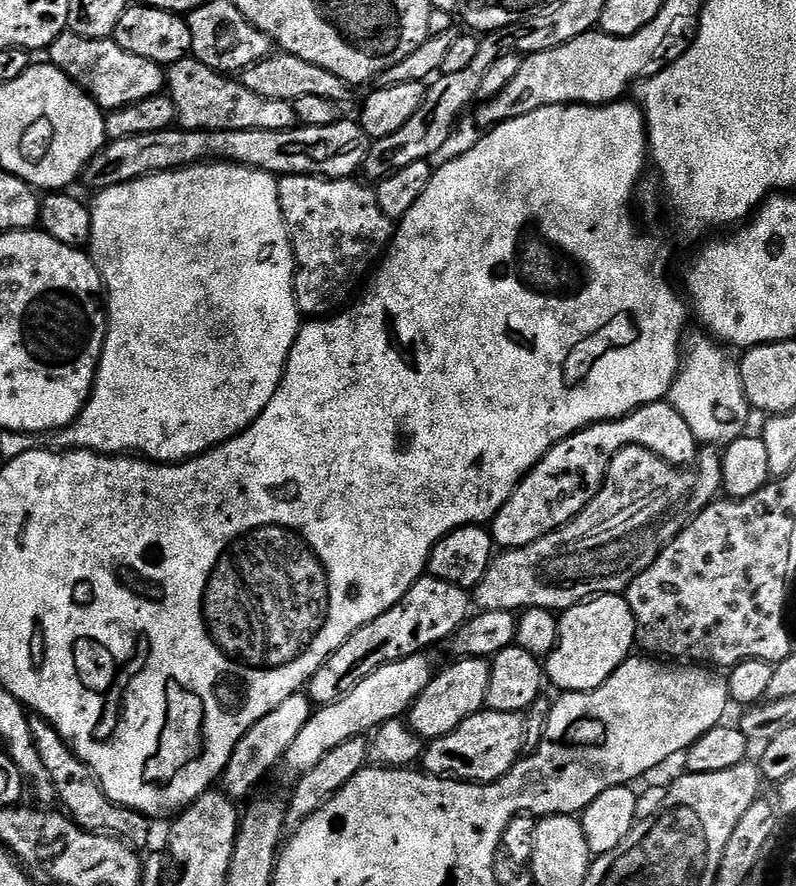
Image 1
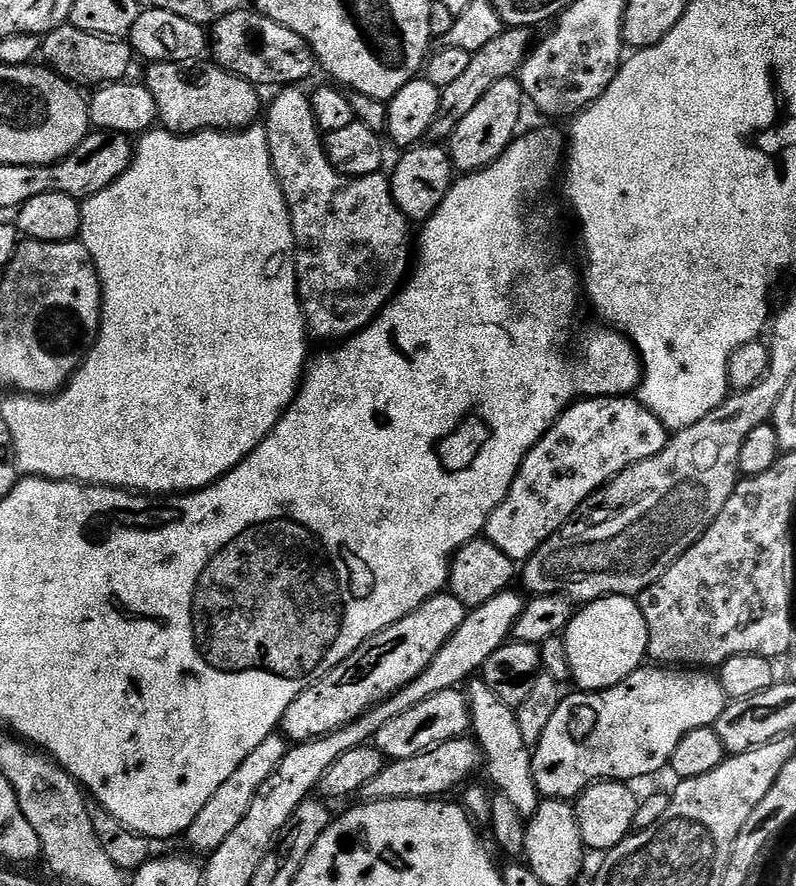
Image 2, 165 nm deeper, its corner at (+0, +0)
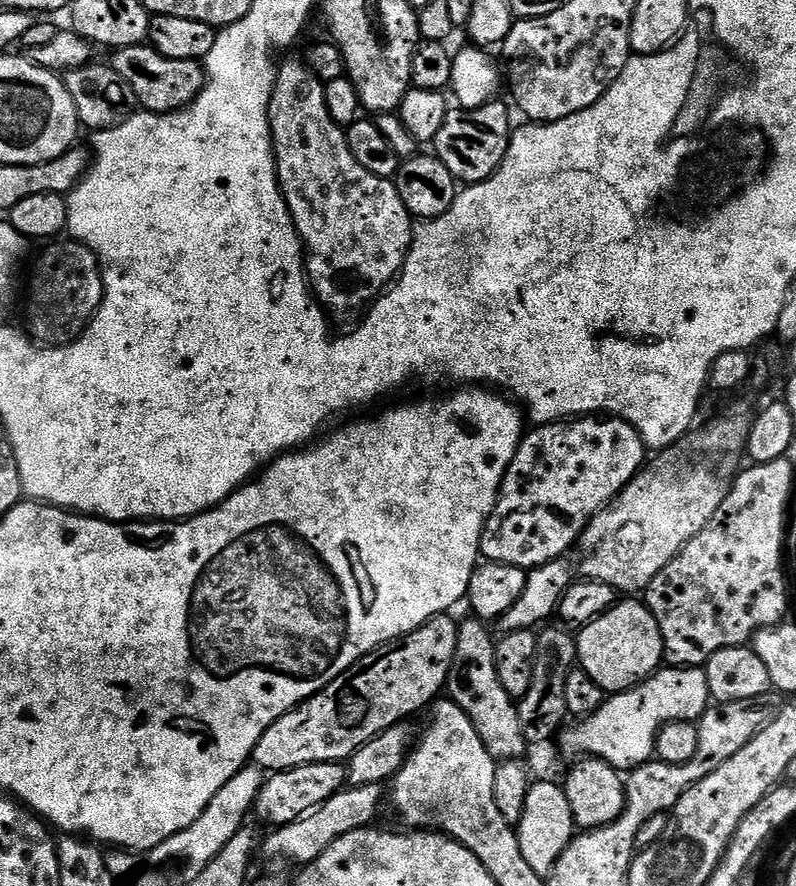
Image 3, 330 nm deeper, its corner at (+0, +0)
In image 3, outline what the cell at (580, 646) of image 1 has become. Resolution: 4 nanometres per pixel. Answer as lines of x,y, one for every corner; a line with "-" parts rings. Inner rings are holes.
636,598
625,600
628,600
625,604
624,601
618,602
596,620
583,625
576,636
579,667
608,694
625,692
641,684
661,667
664,660
662,634
647,604

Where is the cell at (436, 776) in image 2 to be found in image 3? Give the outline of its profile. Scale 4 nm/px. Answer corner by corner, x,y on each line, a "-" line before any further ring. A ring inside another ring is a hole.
370,784
368,786
345,786
341,792
334,794
322,806
318,806
312,812
307,812
302,818
290,822
286,826
276,828
269,840
265,839
262,844
262,852
273,856
276,860
289,860
292,864
307,866
315,862
324,851
342,834
350,834
356,828
367,828
373,823
372,820
382,808
381,785

